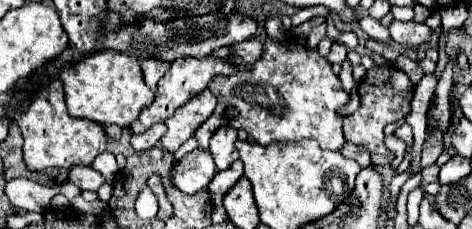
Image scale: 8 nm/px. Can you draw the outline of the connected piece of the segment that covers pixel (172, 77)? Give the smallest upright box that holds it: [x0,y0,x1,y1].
[129,58,237,134]

